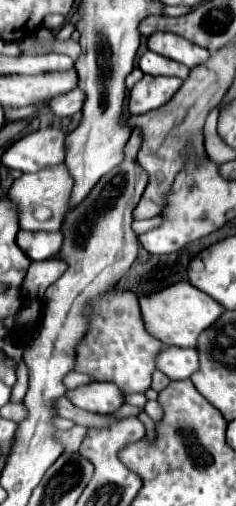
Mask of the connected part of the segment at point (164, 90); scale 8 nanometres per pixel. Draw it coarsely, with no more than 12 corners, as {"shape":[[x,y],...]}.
{"shape":[[143,75],[129,91],[127,111],[159,109],[183,85],[177,77]]}

